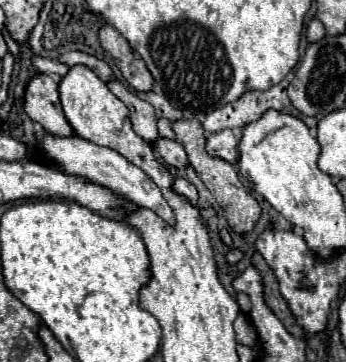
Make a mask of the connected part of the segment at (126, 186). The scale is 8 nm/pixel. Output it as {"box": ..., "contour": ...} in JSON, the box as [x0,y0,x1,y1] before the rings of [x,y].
{"box":[40,135,174,225],"contour":[[[46,135],[40,143],[44,155],[48,159],[52,159],[64,173],[70,173],[70,175],[80,175],[80,177],[86,177],[94,183],[100,183],[104,187],[110,187],[112,191],[124,195],[126,199],[134,201],[136,205],[140,207],[146,207],[146,209],[152,209],[158,217],[162,217],[168,225],[174,225],[174,213],[170,209],[170,205],[166,203],[160,187],[140,169],[136,167],[134,163],[130,163],[126,157],[122,157],[118,151],[114,149],[108,149],[108,147],[100,147],[96,143],[90,143],[82,137],[54,137],[54,135]]]}

